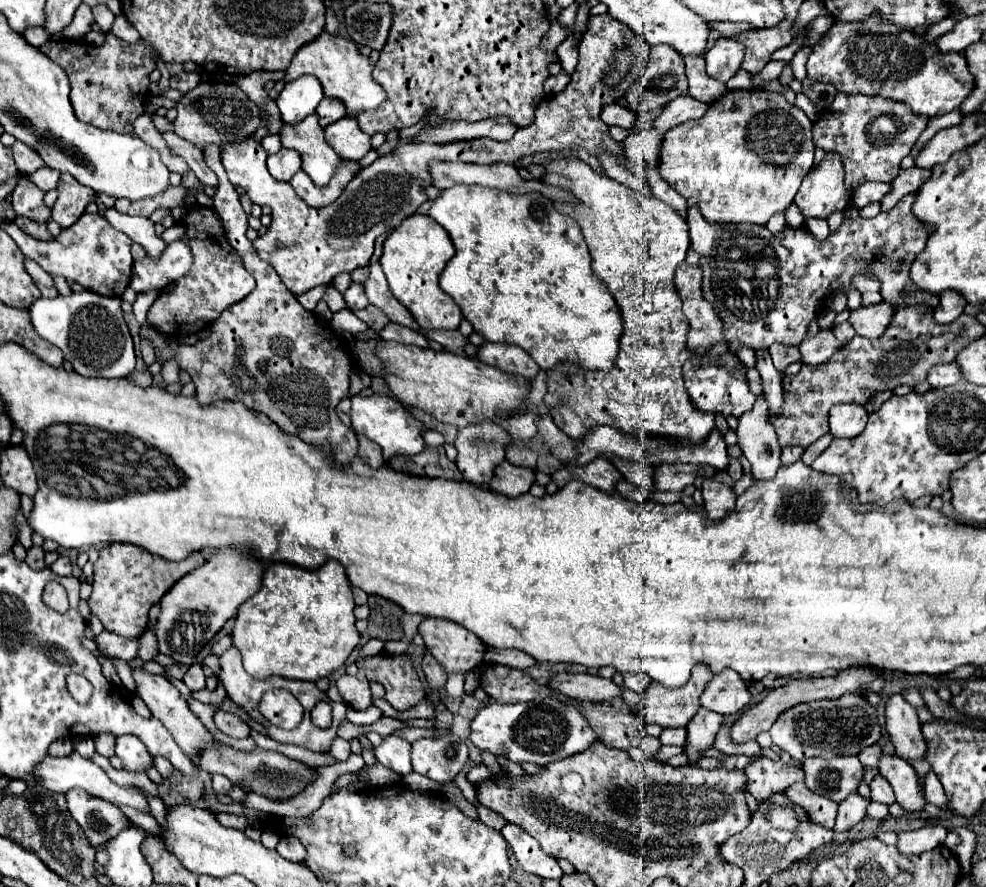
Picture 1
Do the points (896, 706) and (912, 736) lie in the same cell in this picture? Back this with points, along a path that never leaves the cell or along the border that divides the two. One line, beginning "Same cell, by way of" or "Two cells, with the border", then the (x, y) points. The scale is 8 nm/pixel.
Same cell, by way of (902, 723)

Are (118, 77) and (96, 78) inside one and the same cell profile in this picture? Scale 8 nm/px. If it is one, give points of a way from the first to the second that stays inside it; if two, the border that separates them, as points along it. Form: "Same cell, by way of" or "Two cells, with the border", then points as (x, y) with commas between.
Same cell, by way of (107, 73)

